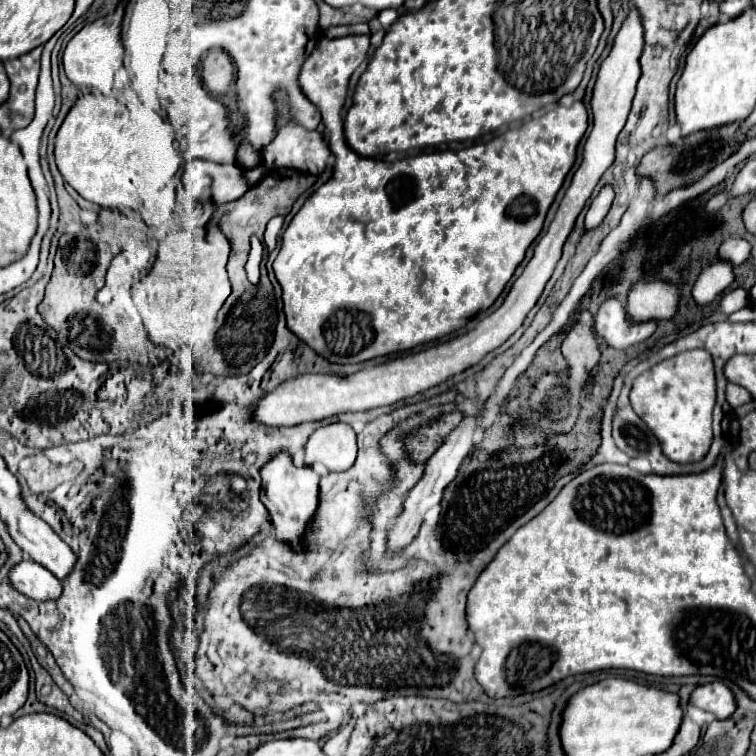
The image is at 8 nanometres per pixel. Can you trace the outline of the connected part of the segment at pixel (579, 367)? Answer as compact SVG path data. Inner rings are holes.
M581 311L581 317L569 329L561 345L561 352L569 365L569 377L565 377L567 385L583 387L589 379L591 369L599 361L597 335L593 331L593 315L589 311Z

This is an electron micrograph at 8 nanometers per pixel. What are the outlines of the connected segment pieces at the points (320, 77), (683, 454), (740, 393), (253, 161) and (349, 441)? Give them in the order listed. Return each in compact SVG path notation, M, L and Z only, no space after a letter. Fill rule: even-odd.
M347 35L347 37L339 37L339 39L321 39L301 67L301 75L299 75L301 87L303 87L305 95L319 107L319 111L323 115L323 125L327 129L327 137L331 137L329 139L331 153L337 157L337 163L335 163L331 179L327 183L323 183L291 219L289 227L285 229L285 233L281 237L283 241L281 241L279 255L273 263L275 277L283 289L283 309L285 309L285 317L287 317L287 327L303 343L307 343L311 349L315 349L315 353L321 353L327 361L333 361L333 363L363 363L363 361L369 361L375 357L409 351L417 345L425 345L425 343L437 341L453 331L459 331L461 327L467 325L467 321L473 315L477 315L483 309L489 309L495 303L495 299L501 295L501 291L505 289L505 285L511 279L511 275L515 273L517 265L523 261L527 247L541 233L545 215L547 215L557 191L561 189L567 173L571 171L571 167L575 163L577 145L579 145L581 137L585 135L587 121L589 121L585 105L581 101L575 101L571 107L557 107L557 109L545 113L543 117L537 117L537 119L523 123L517 129L509 129L503 135L491 139L489 143L473 145L473 141L457 141L457 143L451 143L453 151L447 149L447 145L433 145L427 149L411 149L409 153L393 153L393 155L389 155L389 161L365 159L361 155L355 155L353 149L349 149L349 145L345 143L343 113L341 111L345 107L349 79L351 79L353 71L367 57L369 39L371 39L369 35Z
M685 351L679 353L671 359L659 365L653 365L651 369L647 369L645 373L641 373L629 393L629 401L633 411L649 425L651 433L657 437L663 455L673 461L673 463L693 463L699 461L707 455L707 447L711 445L711 411L715 405L715 373L713 373L713 361L711 355L707 355L707 351Z
M727 383L725 397L727 397L729 405L734 409L749 402L749 393L743 387L737 387L733 383Z
M245 139L237 141L237 153L235 155L237 155L235 163L239 167L255 167L261 161L261 153L251 143L247 143Z
M345 423L319 427L305 445L305 465L321 463L327 471L347 471L357 457L355 433Z

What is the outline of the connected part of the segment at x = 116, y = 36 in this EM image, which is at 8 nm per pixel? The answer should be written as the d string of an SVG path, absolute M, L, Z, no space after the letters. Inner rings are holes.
M115 9L107 17L101 17L93 23L87 23L79 33L71 37L63 51L63 67L69 77L79 87L95 87L103 93L113 89L113 75L121 67L123 61L123 45L121 45L121 19L123 9Z

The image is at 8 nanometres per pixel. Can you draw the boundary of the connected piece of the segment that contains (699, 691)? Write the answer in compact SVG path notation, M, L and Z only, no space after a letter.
M719 681L693 689L689 703L703 711L713 713L717 719L727 719L735 711L733 693Z

